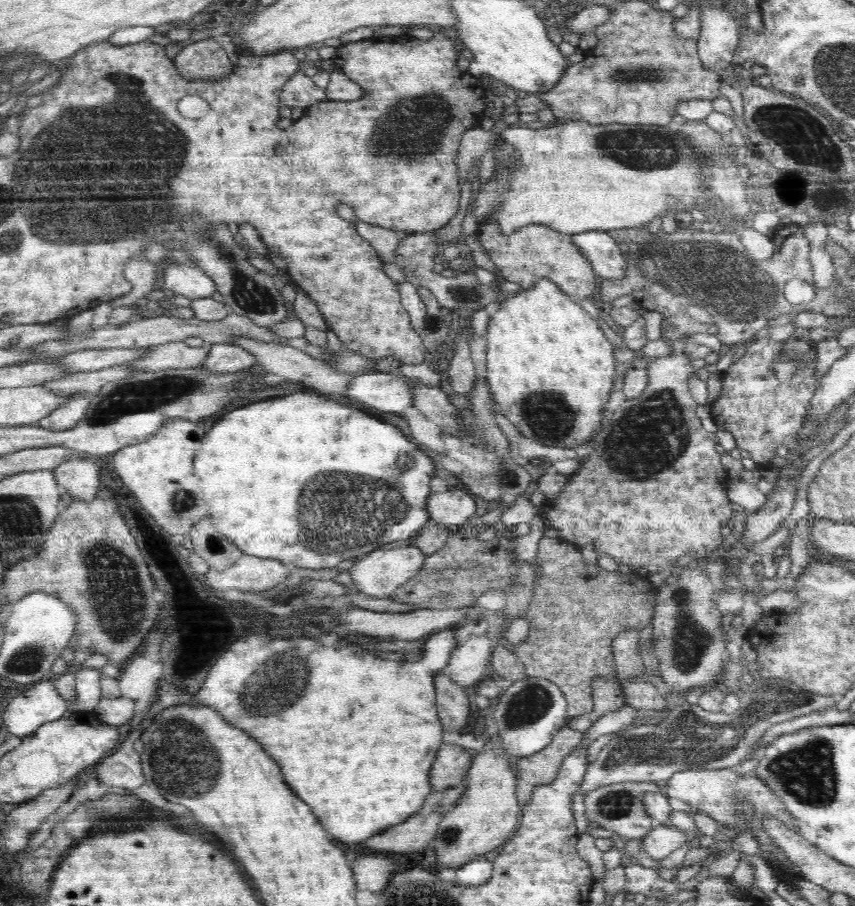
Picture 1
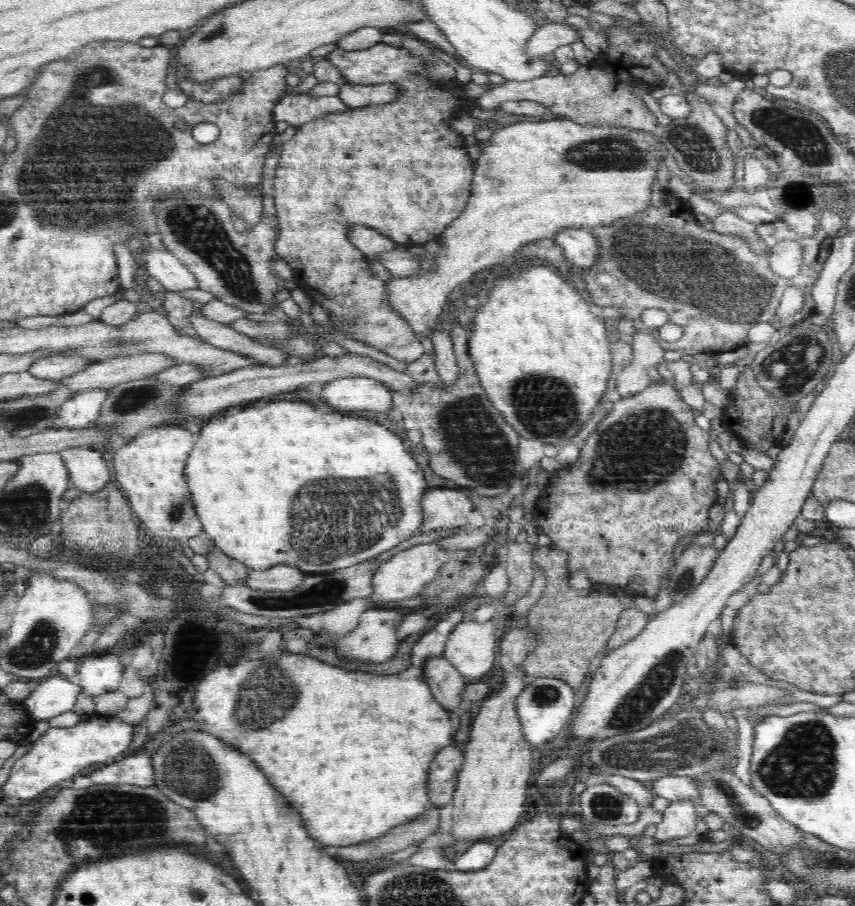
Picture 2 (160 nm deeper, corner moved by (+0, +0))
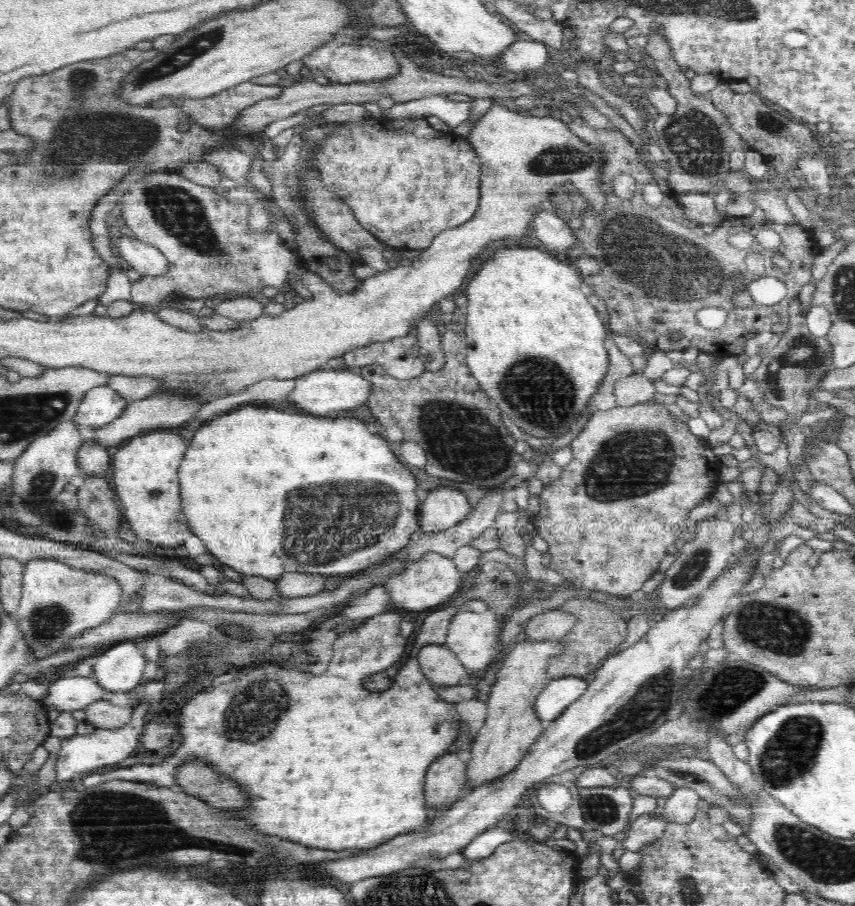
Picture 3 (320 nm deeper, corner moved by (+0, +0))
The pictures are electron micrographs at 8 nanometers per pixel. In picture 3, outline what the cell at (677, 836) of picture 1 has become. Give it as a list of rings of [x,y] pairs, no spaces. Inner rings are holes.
[[[677,788],[665,798],[664,817],[666,822],[687,823],[690,822],[699,811],[700,797],[692,788]]]

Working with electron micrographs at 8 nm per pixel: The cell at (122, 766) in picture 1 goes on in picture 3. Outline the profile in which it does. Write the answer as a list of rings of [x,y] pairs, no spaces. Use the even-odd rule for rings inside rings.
[[[444,608],[440,612],[430,614],[424,620],[424,624],[422,624],[422,628],[420,628],[420,632],[418,632],[418,636],[414,640],[414,650],[412,650],[408,662],[404,666],[401,666],[400,670],[396,673],[392,688],[386,690],[386,692],[382,692],[382,694],[368,692],[364,688],[358,690],[352,684],[348,684],[348,680],[330,676],[328,672],[322,674],[322,676],[312,676],[310,672],[298,672],[298,669],[282,670],[282,668],[276,668],[276,665],[268,664],[268,668],[262,668],[262,670],[253,669],[252,672],[249,671],[247,674],[240,673],[234,678],[232,684],[221,684],[216,690],[212,690],[212,692],[196,694],[182,708],[180,718],[178,718],[182,743],[177,748],[174,754],[176,758],[172,762],[170,762],[169,757],[164,759],[162,764],[154,766],[142,766],[142,764],[138,764],[138,766],[132,766],[132,768],[118,768],[118,770],[104,772],[104,774],[90,774],[90,776],[82,778],[82,786],[84,788],[90,788],[90,786],[96,786],[96,784],[102,784],[102,782],[108,782],[108,780],[134,780],[152,786],[174,788],[174,774],[178,770],[178,767],[183,766],[182,762],[186,762],[190,758],[210,758],[210,762],[214,762],[214,766],[218,766],[216,769],[221,771],[221,774],[229,775],[229,778],[234,778],[238,782],[242,782],[242,786],[246,786],[246,790],[250,790],[250,798],[254,798],[254,810],[250,810],[250,814],[246,814],[246,822],[254,824],[254,830],[258,830],[262,834],[280,836],[282,840],[298,842],[298,844],[302,844],[306,848],[310,848],[310,846],[322,846],[322,850],[346,850],[352,848],[371,849],[400,834],[411,833],[412,831],[420,829],[424,827],[426,819],[432,815],[425,801],[426,768],[430,764],[433,764],[440,756],[443,756],[447,752],[446,748],[456,740],[462,719],[456,713],[456,710],[452,708],[454,704],[440,702],[440,695],[432,689],[432,683],[422,673],[417,656],[420,649],[426,645],[445,644],[450,621],[453,620],[455,614],[458,614],[459,611],[456,608]]]

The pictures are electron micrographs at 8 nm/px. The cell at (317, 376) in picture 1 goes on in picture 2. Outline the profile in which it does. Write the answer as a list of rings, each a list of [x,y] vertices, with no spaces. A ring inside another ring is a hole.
[[[202,314],[190,315],[188,322],[192,324],[192,328],[196,330],[199,338],[211,346],[248,356],[260,362],[261,365],[270,367],[284,365],[286,358],[288,358],[286,353],[263,345],[261,342],[257,342],[256,338],[240,334],[224,323],[210,320]]]

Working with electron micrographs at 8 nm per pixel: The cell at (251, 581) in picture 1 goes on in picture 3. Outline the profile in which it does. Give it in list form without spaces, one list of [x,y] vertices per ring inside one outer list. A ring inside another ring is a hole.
[[[287,571],[280,574],[280,578],[275,579],[275,584],[278,585],[279,596],[298,598],[322,592],[324,584],[326,584],[326,577],[324,575]]]

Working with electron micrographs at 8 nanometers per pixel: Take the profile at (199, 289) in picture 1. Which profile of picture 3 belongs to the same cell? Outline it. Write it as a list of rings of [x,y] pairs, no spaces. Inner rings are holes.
[[[122,235],[116,240],[116,250],[143,277],[166,276],[170,272],[166,256],[153,245]]]

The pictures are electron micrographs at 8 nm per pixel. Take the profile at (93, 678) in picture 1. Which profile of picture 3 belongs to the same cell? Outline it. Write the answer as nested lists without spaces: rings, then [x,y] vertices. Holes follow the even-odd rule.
[[[136,642],[112,644],[93,656],[94,679],[108,692],[126,693],[153,674],[146,661],[142,646]]]

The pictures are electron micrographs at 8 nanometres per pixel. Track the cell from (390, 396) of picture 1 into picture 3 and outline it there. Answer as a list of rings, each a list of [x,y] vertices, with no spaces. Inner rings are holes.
[[[346,367],[344,369],[320,368],[314,372],[296,377],[294,389],[287,395],[290,404],[301,410],[304,414],[324,416],[332,410],[350,410],[352,406],[357,408],[360,404],[368,402],[373,396],[373,386],[357,369]]]

